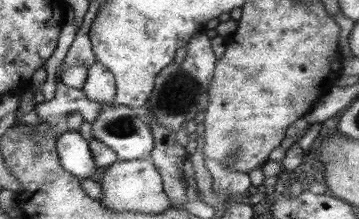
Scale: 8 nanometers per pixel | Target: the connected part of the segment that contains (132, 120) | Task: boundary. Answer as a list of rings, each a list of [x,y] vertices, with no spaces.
[[[114,102],[101,108],[100,114],[91,124],[92,134],[96,140],[103,142],[116,153],[118,161],[148,158],[154,146],[149,118],[150,115],[146,108],[134,108]]]

